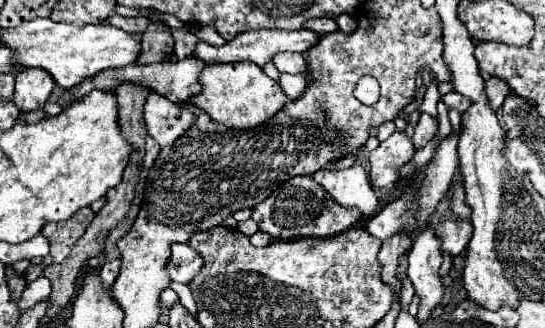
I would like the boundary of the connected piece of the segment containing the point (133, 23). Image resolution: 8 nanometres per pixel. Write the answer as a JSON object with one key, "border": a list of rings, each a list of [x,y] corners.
{"border":[[[112,16],[108,18],[108,24],[126,30],[128,34],[144,34],[146,26],[150,24],[148,18],[122,18],[122,16]]]}

